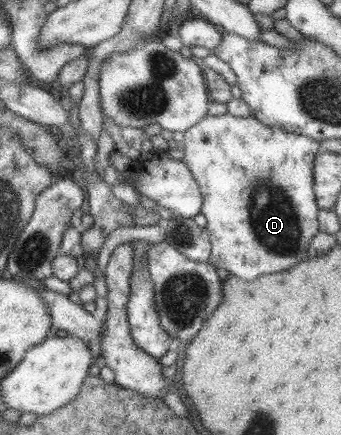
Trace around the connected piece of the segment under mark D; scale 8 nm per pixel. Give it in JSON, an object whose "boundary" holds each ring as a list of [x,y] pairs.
{"boundary":[[[227,112],[202,117],[184,131],[182,144],[182,162],[189,168],[202,196],[200,214],[207,220],[204,229],[209,234],[209,264],[251,281],[261,275],[261,271],[285,271],[307,257],[307,245],[319,232],[312,167],[317,152],[325,149],[325,144],[279,127],[267,127],[251,115],[233,117]]]}

